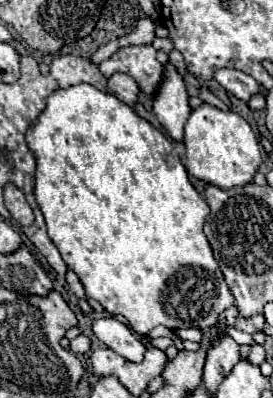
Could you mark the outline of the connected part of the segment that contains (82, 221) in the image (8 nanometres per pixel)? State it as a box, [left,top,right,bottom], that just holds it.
[26,83,234,335]

